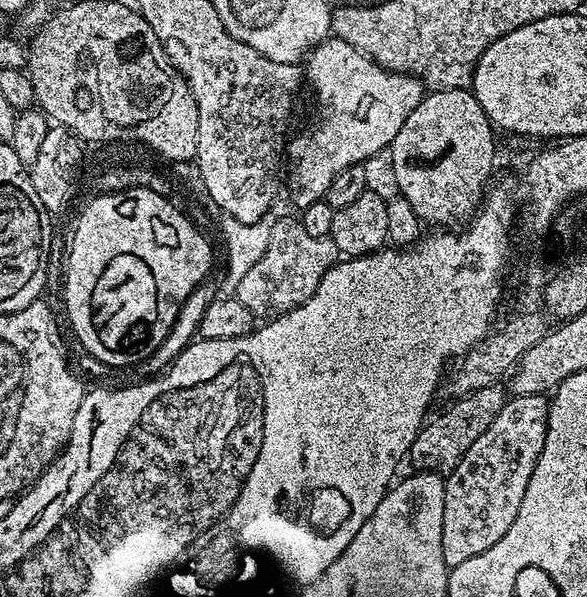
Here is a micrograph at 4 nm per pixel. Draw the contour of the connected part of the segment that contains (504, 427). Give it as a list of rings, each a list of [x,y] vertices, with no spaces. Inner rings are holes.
[[[547,395],[505,399],[502,410],[498,410],[498,418],[490,422],[486,434],[482,434],[482,438],[466,450],[458,466],[447,473],[442,550],[449,569],[490,550],[490,546],[514,526],[518,506],[522,506],[526,486],[530,486],[530,474],[534,474],[534,466],[538,466],[542,446],[546,446],[549,403]]]

